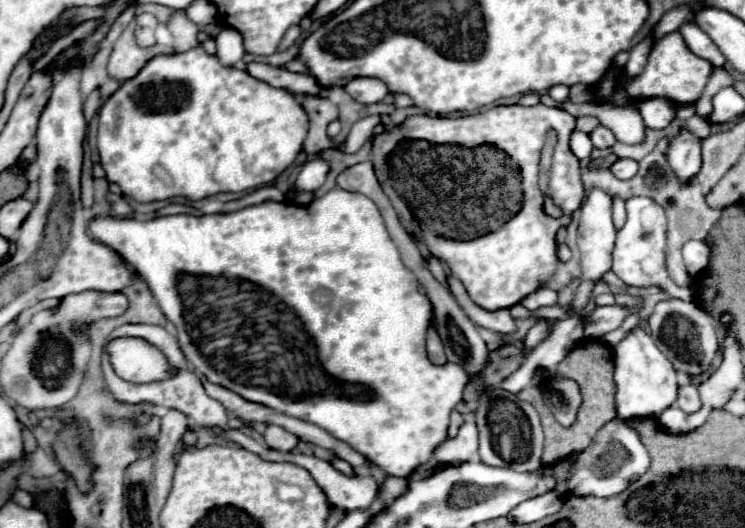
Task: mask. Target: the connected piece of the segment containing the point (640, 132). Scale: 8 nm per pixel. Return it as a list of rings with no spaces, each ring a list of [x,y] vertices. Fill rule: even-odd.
[[[549,94],[541,96],[541,102],[550,107],[568,110],[574,116],[596,116],[602,126],[610,128],[618,142],[624,144],[642,144],[646,140],[642,116],[636,108],[616,106],[612,102],[608,104],[574,104],[568,99],[564,103],[554,101]]]

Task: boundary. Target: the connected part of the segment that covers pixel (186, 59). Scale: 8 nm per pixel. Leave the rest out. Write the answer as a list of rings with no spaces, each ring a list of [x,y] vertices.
[[[196,46],[182,54],[160,54],[152,58],[138,76],[126,80],[102,106],[100,110],[100,124],[98,124],[98,152],[100,152],[100,164],[106,170],[108,182],[114,182],[122,188],[124,196],[136,200],[136,202],[156,202],[156,200],[168,200],[172,196],[186,196],[190,200],[202,200],[208,196],[214,196],[218,192],[242,192],[250,188],[260,188],[270,184],[278,174],[282,174],[298,156],[302,150],[302,142],[308,134],[308,116],[304,108],[294,100],[294,94],[282,88],[268,86],[266,82],[260,82],[252,78],[248,72],[238,68],[222,66],[216,56],[210,56],[204,52],[202,46]]]

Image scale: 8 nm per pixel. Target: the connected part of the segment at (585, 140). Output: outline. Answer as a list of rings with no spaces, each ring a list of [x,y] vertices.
[[[574,130],[572,138],[570,138],[570,148],[578,158],[590,158],[590,154],[594,150],[590,136],[586,132],[580,132],[580,130]]]

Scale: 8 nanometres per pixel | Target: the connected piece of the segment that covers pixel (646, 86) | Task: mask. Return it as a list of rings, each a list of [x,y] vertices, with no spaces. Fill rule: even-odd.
[[[670,32],[654,44],[648,64],[642,74],[628,78],[624,74],[624,70],[620,70],[620,68],[612,68],[610,74],[616,78],[616,84],[620,88],[624,88],[632,100],[638,102],[638,100],[646,100],[646,98],[666,98],[678,108],[678,106],[694,104],[700,98],[700,94],[712,74],[712,64],[708,60],[692,54],[692,50],[688,50],[680,32]]]

